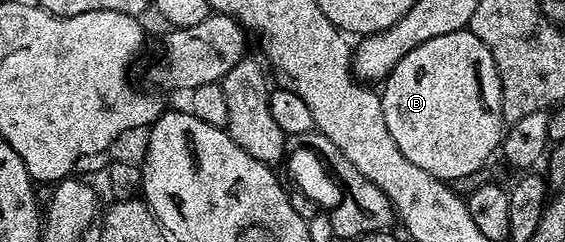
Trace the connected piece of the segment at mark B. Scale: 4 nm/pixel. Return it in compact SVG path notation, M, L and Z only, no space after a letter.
M467 29L449 35L437 35L437 39L429 39L425 43L421 43L421 47L413 47L413 51L409 51L409 55L405 55L405 59L401 59L401 63L397 63L397 67L393 67L387 80L382 82L381 96L385 127L389 127L389 135L393 135L393 143L397 143L397 147L401 147L401 155L405 155L405 159L409 159L409 163L417 163L417 167L421 167L421 171L429 171L429 175L433 175L439 181L456 183L455 181L461 180L462 177L473 176L494 153L497 153L504 138L505 122L501 111L499 72L493 63L493 55L489 55L489 47L485 47L485 43L481 43L481 39L477 39L477 35L473 35Z

